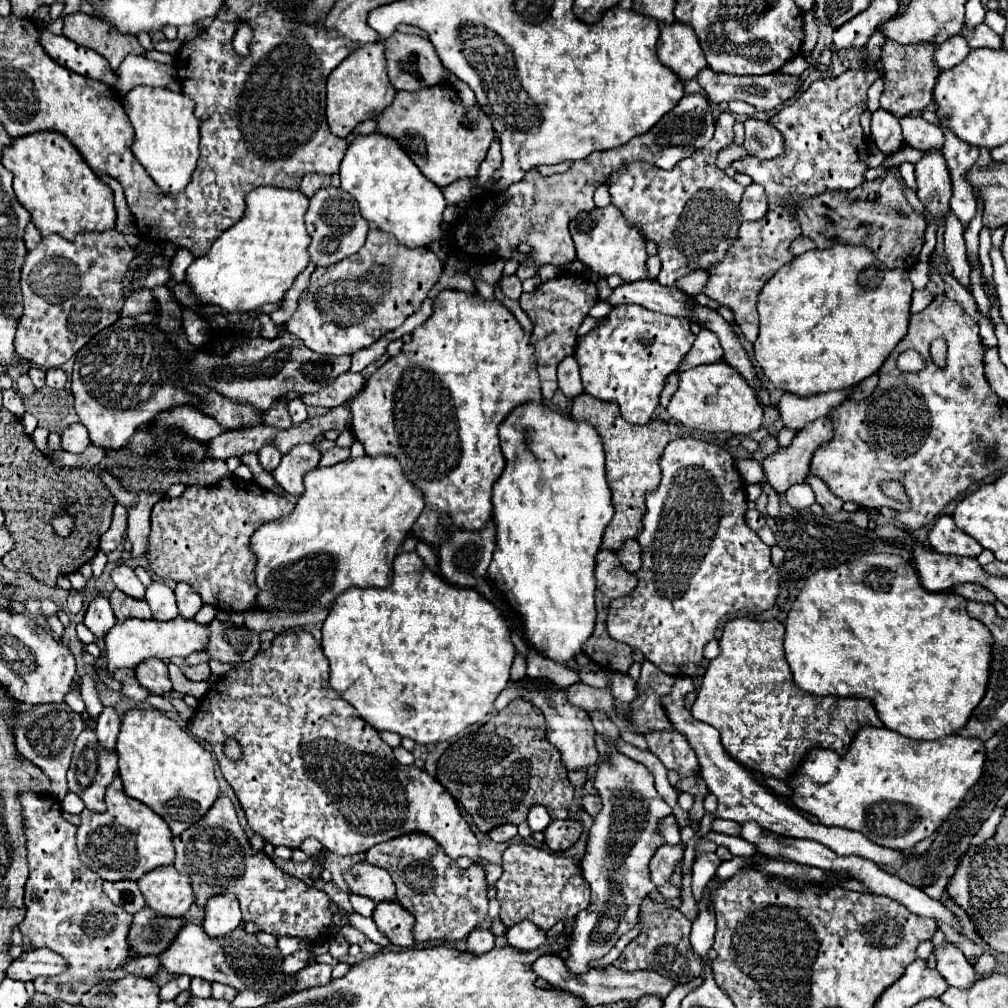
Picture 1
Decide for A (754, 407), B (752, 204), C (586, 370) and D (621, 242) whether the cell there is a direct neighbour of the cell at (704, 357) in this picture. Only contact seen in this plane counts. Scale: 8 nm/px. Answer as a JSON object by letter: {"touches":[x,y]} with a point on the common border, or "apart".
{"A":{"touches":[700,364]},"B":"apart","C":{"touches":[687,353]},"D":"apart"}

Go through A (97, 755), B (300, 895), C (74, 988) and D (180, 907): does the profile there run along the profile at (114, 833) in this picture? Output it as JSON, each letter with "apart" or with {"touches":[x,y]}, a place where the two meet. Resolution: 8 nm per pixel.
{"A":{"touches":[103,798]},"B":{"touches":[174,849]},"C":{"touches":[82,860]},"D":{"touches":[154,870]}}

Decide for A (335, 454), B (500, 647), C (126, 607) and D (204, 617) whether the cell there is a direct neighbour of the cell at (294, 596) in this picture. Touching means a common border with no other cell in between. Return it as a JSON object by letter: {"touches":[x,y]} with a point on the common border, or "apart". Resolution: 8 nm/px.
{"A":{"touches":[334,464]},"B":{"touches":[372,586]},"C":"apart","D":"apart"}

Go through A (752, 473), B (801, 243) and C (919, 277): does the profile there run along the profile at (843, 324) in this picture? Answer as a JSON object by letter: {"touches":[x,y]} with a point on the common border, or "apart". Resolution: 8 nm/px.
{"A":"apart","B":{"touches":[804,252]},"C":{"touches":[910,280]}}

